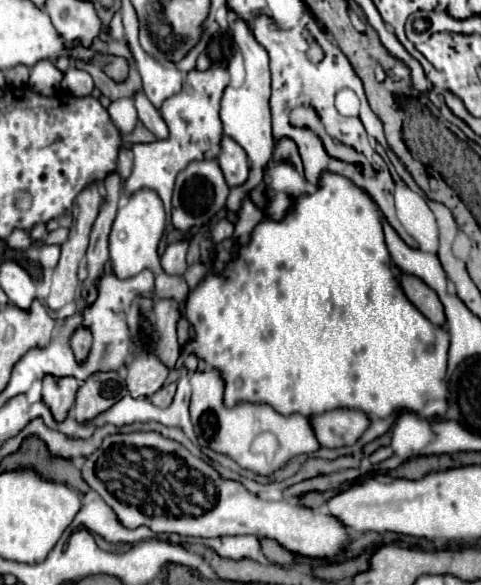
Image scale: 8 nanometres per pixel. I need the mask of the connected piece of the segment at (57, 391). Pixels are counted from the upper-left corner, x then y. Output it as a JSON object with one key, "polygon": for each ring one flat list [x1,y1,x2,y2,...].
{"polygon":[[44,377,44,389,42,389,42,401,48,405,48,409,52,411,52,417,60,423,68,417,74,399,76,399,76,391,78,391,78,381,74,381,74,377]]}

